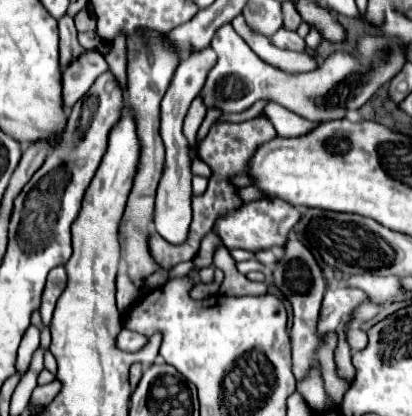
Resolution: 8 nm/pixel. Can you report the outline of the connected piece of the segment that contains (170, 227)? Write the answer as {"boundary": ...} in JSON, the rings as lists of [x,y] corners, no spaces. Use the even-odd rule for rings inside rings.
{"boundary":[[[209,46],[202,50],[202,53],[194,53],[188,55],[188,59],[184,57],[178,67],[176,73],[172,77],[172,85],[168,87],[162,103],[160,103],[160,137],[166,149],[166,157],[164,157],[164,171],[162,171],[162,179],[158,183],[158,193],[156,193],[156,211],[154,211],[154,225],[156,231],[174,245],[180,245],[186,241],[188,237],[188,229],[190,229],[190,221],[192,221],[192,187],[190,187],[190,179],[192,179],[192,159],[190,159],[190,145],[188,139],[182,133],[182,121],[184,115],[190,107],[190,103],[194,101],[194,97],[198,97],[204,81],[206,81],[206,73],[216,62],[216,53]]]}

